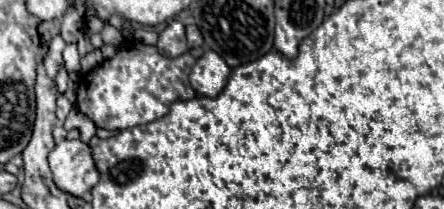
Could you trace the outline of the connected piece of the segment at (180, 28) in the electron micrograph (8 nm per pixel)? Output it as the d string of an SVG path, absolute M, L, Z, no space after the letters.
M177 20L169 22L167 28L159 34L159 42L157 42L159 52L163 52L163 56L181 56L189 50L187 40L185 40L185 26Z

